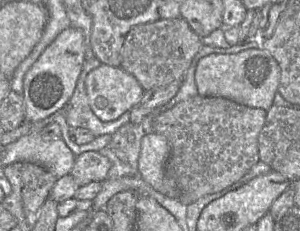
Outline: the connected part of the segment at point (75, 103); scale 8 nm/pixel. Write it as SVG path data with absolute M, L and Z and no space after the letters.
M96 57L84 61L82 71L76 83L75 90L66 105L66 121L71 128L86 128L96 137L112 135L122 125L130 120L130 111L123 113L118 119L111 122L103 122L92 111L86 91L86 77L92 70L101 65Z

